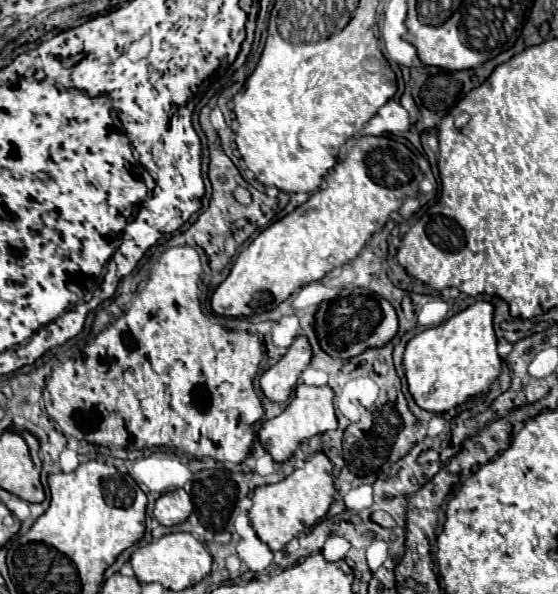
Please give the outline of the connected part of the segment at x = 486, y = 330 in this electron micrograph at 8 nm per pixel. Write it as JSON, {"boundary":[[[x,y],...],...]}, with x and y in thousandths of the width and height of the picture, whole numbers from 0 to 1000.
{"boundary":[[[866,505],[851,508],[801,542],[740,566],[722,596],[722,620],[737,667],[747,684],[765,694],[794,697],[826,684],[844,667],[876,660],[898,626],[891,569],[884,559],[884,515]]]}

